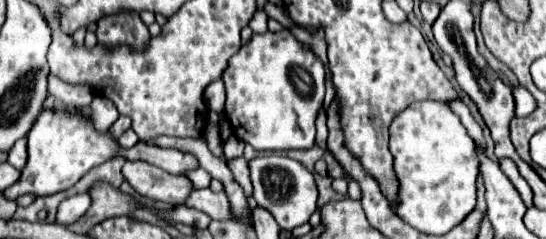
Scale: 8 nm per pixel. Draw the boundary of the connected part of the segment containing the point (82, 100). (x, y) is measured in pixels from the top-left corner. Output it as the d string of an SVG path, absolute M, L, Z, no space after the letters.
M52 73L48 75L48 93L56 99L58 105L68 105L78 109L88 109L94 99L94 91L88 85L72 85L58 79Z

